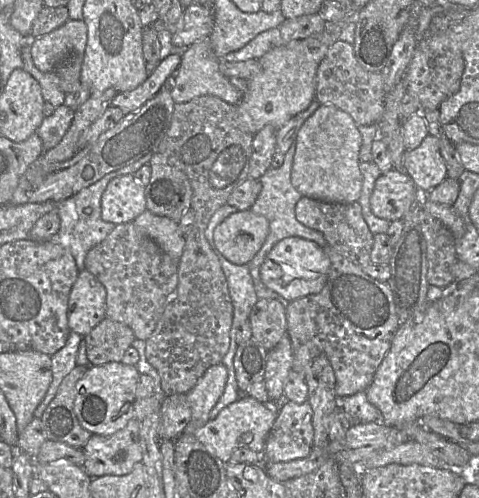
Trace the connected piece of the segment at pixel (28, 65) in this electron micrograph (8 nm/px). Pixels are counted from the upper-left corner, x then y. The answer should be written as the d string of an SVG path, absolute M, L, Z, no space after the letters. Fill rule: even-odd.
M31 39L30 44L22 49L21 57L23 69L39 83L44 101L51 103L54 107L65 104L66 94L59 87L56 72L44 73L35 66L31 55Z

